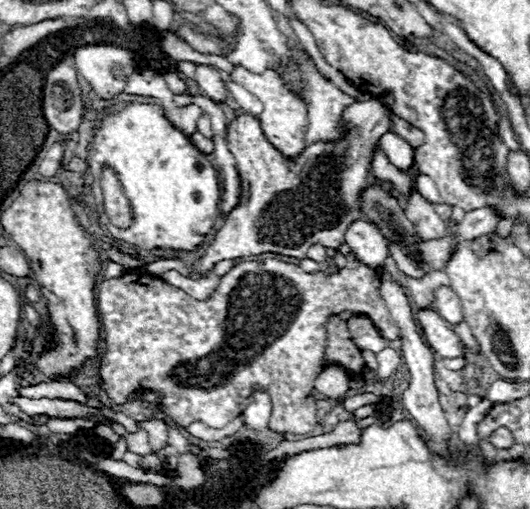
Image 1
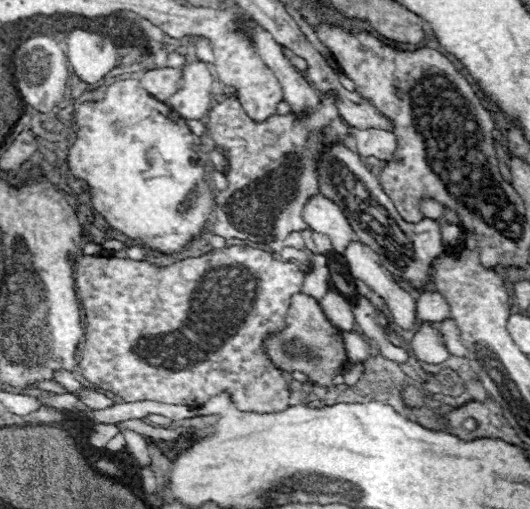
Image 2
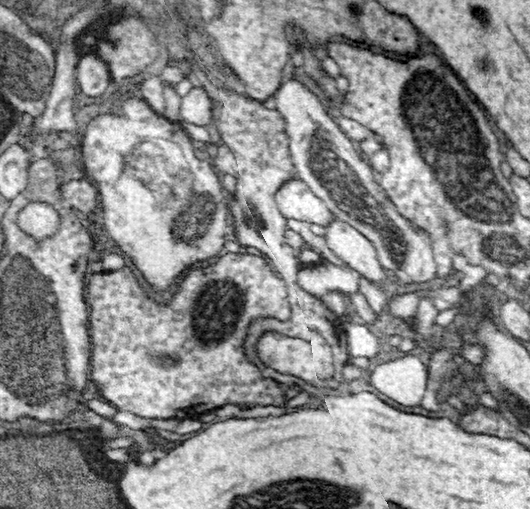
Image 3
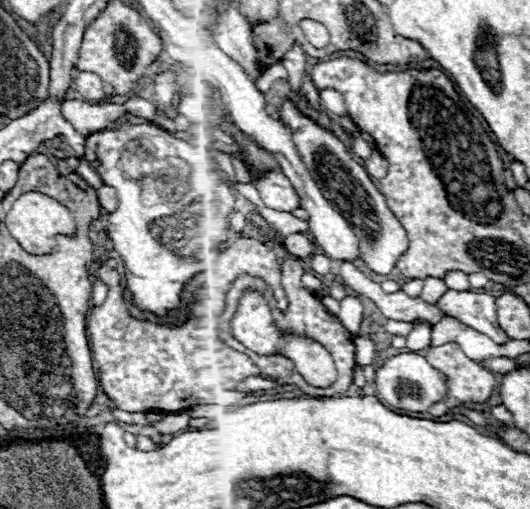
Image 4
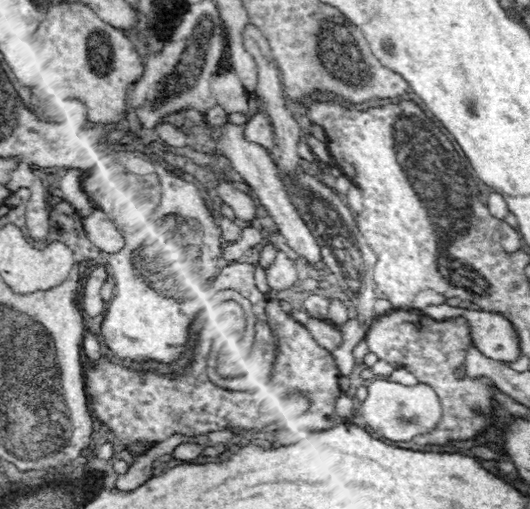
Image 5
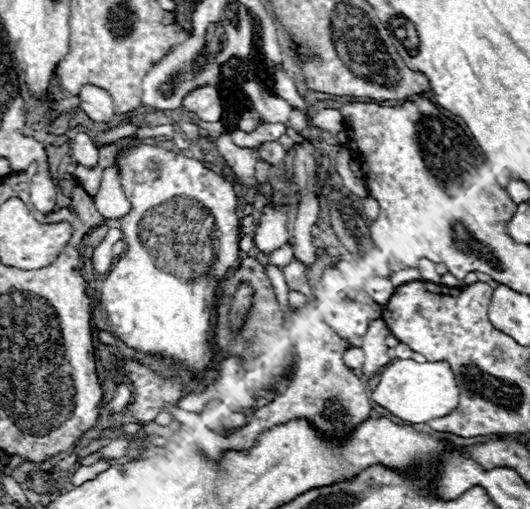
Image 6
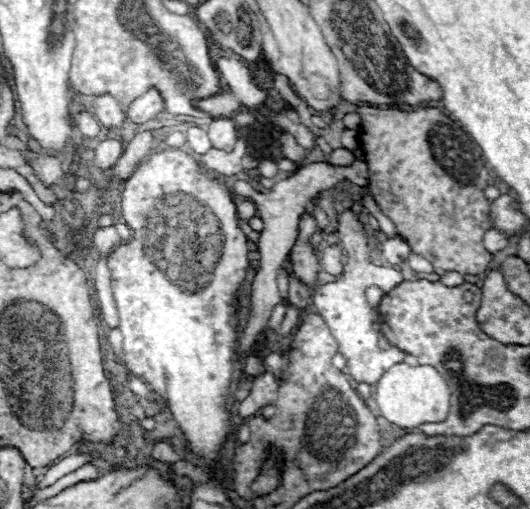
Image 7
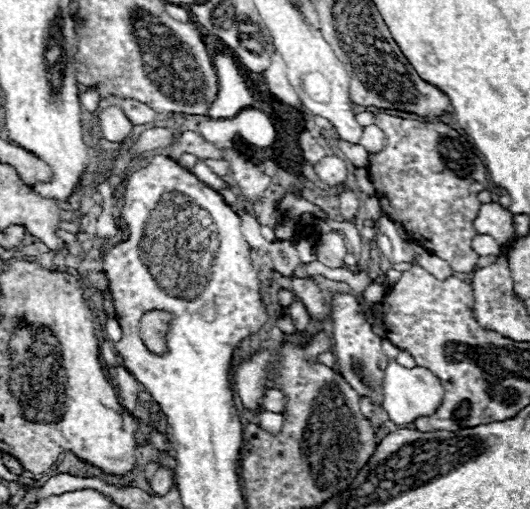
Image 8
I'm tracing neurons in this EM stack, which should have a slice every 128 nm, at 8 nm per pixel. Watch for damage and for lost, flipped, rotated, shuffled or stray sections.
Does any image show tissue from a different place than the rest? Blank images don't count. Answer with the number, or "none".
none

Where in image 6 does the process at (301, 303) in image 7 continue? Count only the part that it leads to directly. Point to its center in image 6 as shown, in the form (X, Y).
(296, 274)

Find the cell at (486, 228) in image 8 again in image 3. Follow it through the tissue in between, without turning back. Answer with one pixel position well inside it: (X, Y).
(521, 167)

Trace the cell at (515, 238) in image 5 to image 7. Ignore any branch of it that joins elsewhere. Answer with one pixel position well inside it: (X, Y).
(493, 242)

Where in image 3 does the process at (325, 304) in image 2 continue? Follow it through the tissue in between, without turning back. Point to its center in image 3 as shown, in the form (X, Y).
(336, 303)

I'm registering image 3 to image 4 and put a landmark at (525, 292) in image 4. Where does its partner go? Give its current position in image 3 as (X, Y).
(522, 290)

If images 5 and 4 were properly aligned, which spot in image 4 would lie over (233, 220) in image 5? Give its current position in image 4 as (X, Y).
(253, 195)

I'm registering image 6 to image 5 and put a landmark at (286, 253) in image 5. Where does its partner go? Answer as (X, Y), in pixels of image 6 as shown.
(302, 238)

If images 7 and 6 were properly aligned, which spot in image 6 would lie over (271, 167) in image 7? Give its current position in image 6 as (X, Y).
(267, 171)

